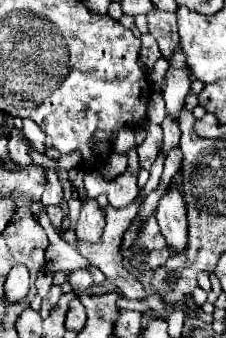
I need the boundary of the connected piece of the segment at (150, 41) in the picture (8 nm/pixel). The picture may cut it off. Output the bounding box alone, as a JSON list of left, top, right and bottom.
[138,33,160,71]

